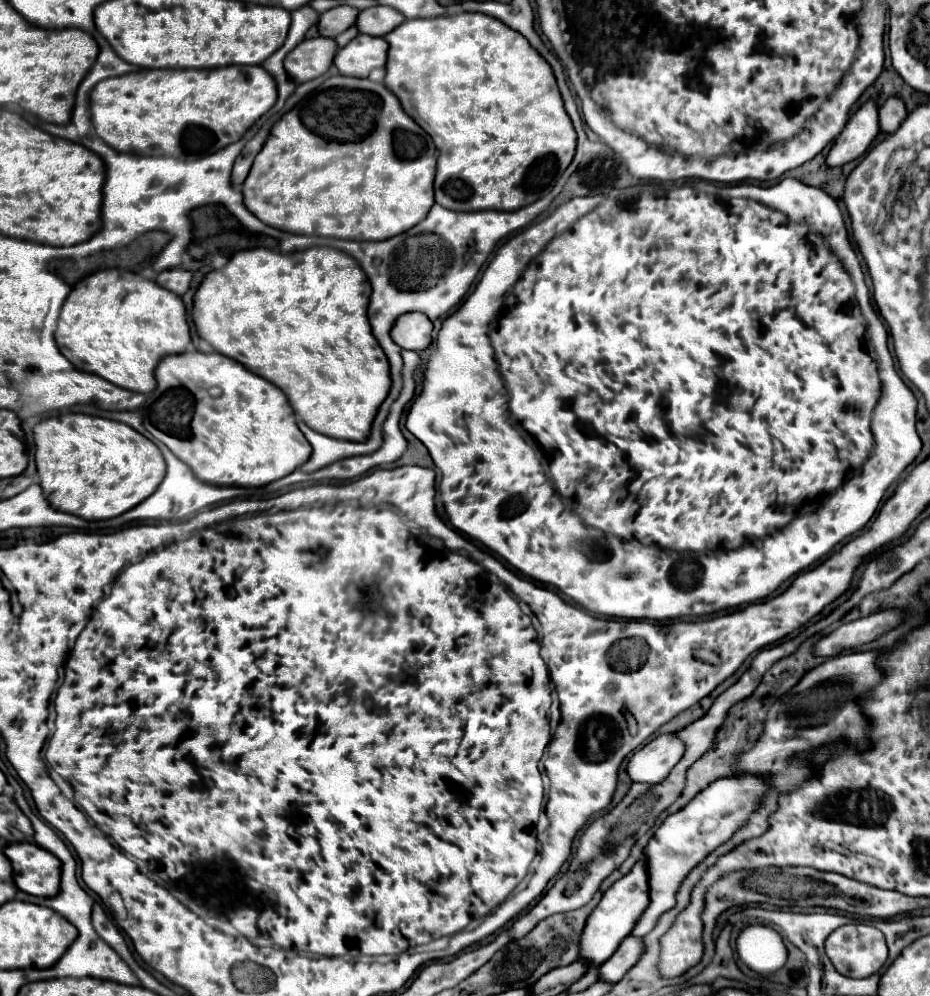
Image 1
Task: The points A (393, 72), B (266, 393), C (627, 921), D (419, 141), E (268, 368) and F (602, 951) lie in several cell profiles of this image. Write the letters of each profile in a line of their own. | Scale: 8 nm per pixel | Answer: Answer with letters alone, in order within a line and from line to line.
A
B
C F
D
E

